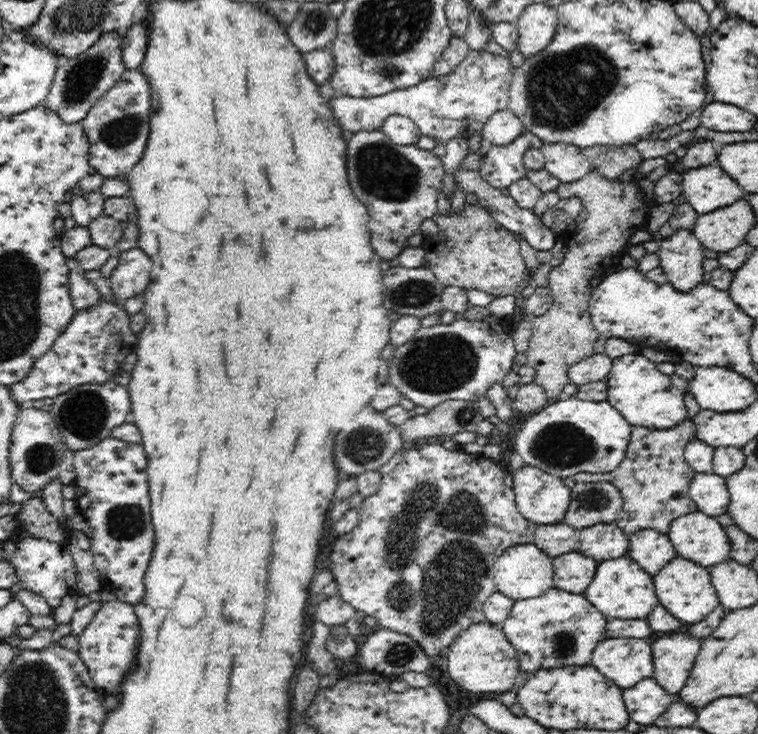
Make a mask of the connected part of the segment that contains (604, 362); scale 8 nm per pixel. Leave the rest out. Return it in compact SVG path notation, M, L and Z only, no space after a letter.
M594 353L592 356L573 364L568 369L568 379L577 387L605 380L610 372L612 360L613 358L606 356L605 353Z

